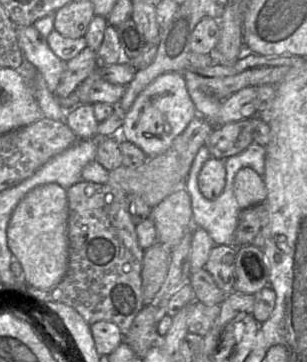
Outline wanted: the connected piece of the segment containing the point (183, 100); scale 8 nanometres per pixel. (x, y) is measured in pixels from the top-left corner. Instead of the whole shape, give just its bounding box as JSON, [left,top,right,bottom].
[119,71,198,157]

